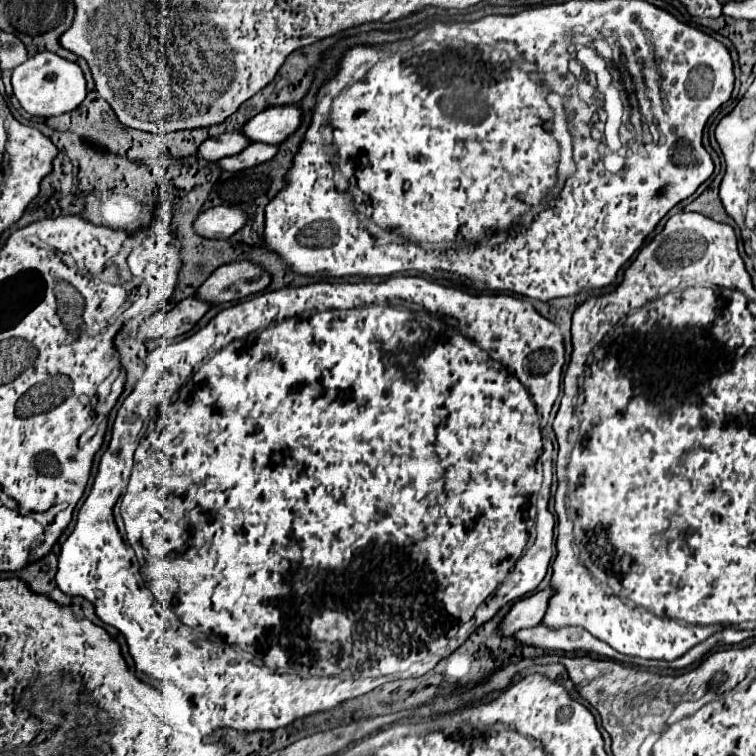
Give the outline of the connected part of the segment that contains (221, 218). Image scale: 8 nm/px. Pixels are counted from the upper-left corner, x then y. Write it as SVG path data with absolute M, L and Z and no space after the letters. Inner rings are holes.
M211 207L197 215L193 229L205 239L229 239L237 229L245 225L245 215L229 207Z

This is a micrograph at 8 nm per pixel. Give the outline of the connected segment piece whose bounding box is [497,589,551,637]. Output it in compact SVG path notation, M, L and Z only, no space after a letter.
M543 589L543 591L537 591L537 593L529 595L529 597L525 597L525 599L515 601L511 611L499 623L499 629L497 629L499 635L511 637L519 629L539 625L539 621L545 615L545 609L547 609L549 595L551 595L551 589Z

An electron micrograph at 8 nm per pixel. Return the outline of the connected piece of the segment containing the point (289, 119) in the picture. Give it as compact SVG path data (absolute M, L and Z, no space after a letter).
M297 105L267 107L241 127L241 135L245 135L251 143L259 141L267 145L279 145L299 127L299 121L301 109Z

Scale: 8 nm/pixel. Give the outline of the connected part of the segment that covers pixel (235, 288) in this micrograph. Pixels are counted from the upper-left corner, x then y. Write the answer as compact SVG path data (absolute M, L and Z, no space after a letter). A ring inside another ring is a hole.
M233 261L215 269L205 285L195 291L195 297L201 297L201 301L209 305L239 301L263 291L269 281L269 273L265 273L259 265L251 261Z

